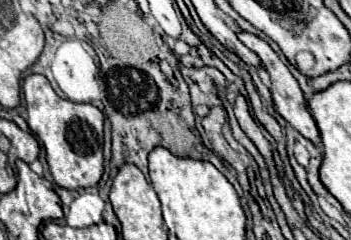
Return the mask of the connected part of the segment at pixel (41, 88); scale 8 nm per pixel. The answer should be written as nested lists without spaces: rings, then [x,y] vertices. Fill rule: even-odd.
[[[41,74],[25,76],[22,89],[27,100],[27,124],[45,144],[53,180],[69,190],[97,186],[103,176],[103,114],[93,104],[75,104],[57,96]]]

